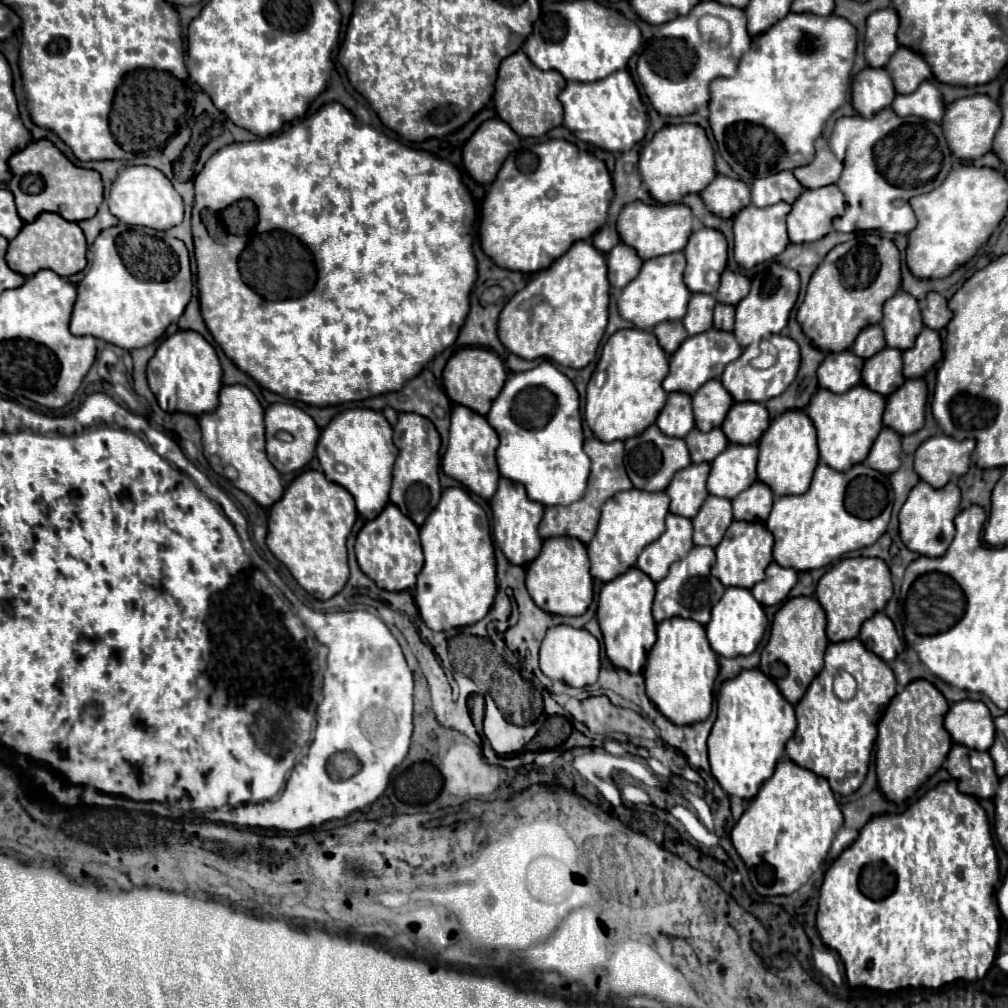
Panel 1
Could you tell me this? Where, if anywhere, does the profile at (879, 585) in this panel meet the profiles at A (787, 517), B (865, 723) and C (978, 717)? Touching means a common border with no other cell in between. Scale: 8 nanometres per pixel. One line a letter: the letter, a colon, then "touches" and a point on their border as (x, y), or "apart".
A: touches (840, 558)
B: touches (843, 640)
C: apart

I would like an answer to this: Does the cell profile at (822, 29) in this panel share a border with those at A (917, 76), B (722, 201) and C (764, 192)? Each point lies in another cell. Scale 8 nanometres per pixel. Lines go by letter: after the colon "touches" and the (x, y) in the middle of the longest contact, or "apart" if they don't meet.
A: apart
B: touches (745, 182)
C: touches (770, 175)

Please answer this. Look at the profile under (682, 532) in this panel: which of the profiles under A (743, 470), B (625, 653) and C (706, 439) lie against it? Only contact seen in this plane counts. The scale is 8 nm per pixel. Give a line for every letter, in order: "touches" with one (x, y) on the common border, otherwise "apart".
A: apart
B: touches (645, 574)
C: apart

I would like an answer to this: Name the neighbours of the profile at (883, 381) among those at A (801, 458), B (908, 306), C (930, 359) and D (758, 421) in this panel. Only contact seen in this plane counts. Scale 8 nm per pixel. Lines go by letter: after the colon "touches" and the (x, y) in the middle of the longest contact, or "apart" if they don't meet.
A: apart
B: touches (894, 348)
C: touches (902, 365)
D: apart

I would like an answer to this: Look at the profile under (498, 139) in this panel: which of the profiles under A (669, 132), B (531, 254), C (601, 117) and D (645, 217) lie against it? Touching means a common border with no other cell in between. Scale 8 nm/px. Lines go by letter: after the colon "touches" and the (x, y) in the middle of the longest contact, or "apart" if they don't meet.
A: apart
B: touches (502, 163)
C: apart
D: apart

